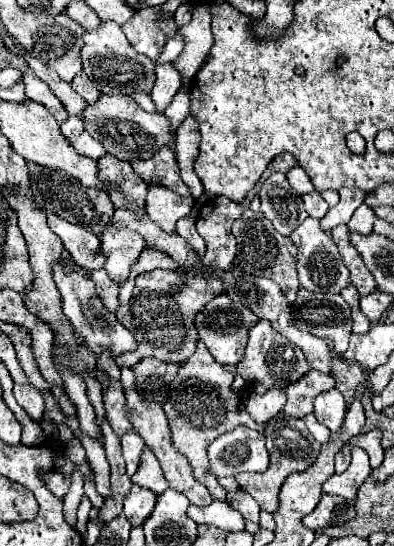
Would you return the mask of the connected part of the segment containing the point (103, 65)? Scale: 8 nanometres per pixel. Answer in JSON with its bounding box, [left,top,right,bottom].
[82,22,156,96]

